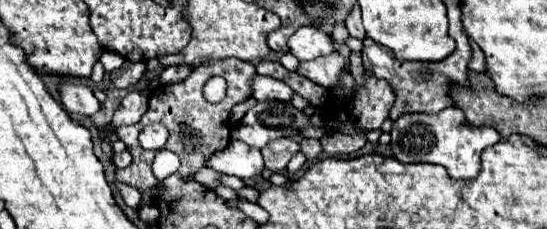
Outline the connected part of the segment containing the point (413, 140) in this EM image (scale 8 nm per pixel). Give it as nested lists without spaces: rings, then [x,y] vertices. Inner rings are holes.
[[[448,107],[438,115],[424,113],[404,113],[392,123],[392,155],[402,163],[436,163],[448,169],[456,179],[474,179],[482,165],[480,155],[488,145],[500,141],[496,129],[490,127],[470,127],[464,111],[458,107]]]

